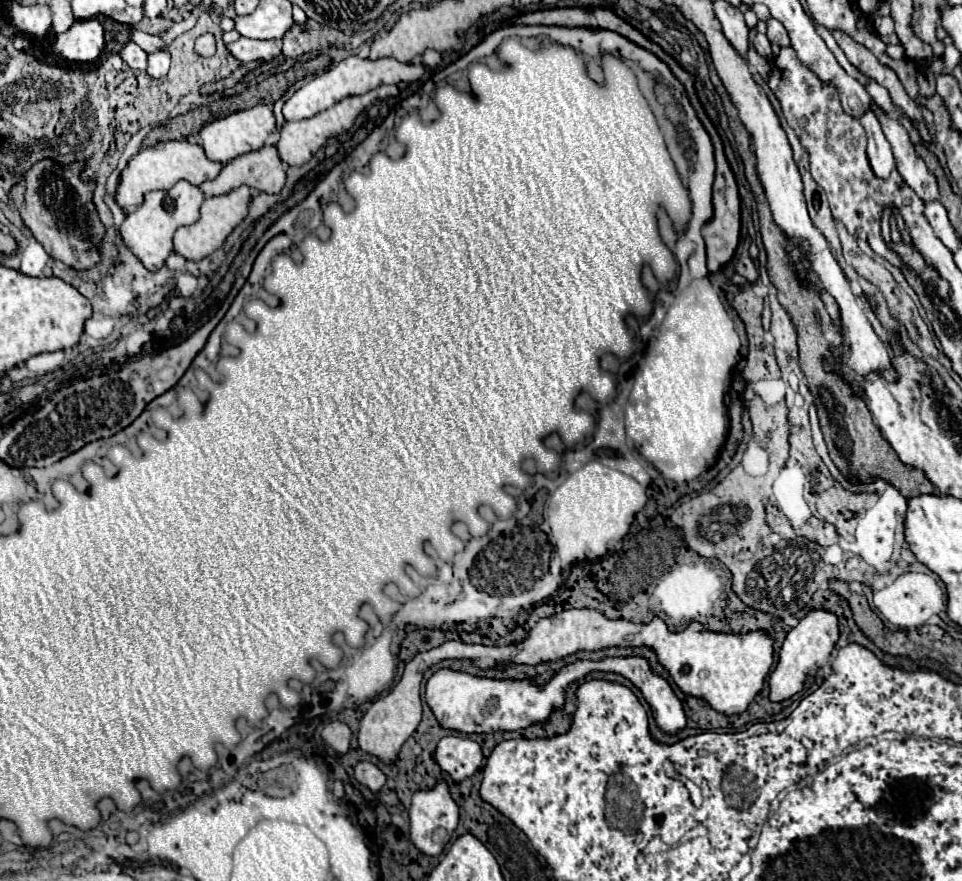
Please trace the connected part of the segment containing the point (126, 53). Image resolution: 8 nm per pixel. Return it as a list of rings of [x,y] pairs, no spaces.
[[[130,41],[122,51],[120,51],[122,59],[132,67],[132,69],[140,69],[144,71],[148,65],[148,53],[144,49],[140,49],[134,41]]]

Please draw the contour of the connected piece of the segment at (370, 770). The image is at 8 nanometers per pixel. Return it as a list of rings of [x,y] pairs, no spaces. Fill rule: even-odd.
[[[362,761],[362,763],[356,765],[354,777],[356,777],[356,781],[358,781],[360,785],[368,787],[368,789],[374,791],[374,793],[380,791],[380,789],[384,787],[384,783],[386,783],[384,773],[382,773],[376,765],[372,765],[372,763],[368,763],[368,761]]]

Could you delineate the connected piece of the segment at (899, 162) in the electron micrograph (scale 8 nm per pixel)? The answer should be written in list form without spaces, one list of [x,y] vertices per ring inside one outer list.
[[[880,107],[874,111],[880,117],[880,125],[882,125],[882,131],[884,131],[888,143],[892,145],[892,151],[896,157],[896,169],[902,175],[902,179],[908,183],[908,187],[912,187],[916,191],[916,195],[922,201],[938,199],[938,185],[934,181],[934,175],[926,169],[924,161],[916,155],[906,129],[898,121],[886,117],[880,111]]]

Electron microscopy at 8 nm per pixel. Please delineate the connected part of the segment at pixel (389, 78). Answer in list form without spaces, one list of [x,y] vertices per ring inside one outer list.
[[[348,57],[344,61],[340,61],[338,65],[330,67],[328,71],[316,75],[310,83],[306,83],[304,87],[300,87],[284,105],[282,113],[286,117],[286,121],[298,121],[298,119],[308,119],[318,115],[320,111],[326,111],[328,107],[332,107],[334,103],[342,101],[344,97],[350,95],[364,95],[384,83],[412,83],[418,81],[424,73],[424,65],[414,65],[414,63],[400,63],[396,59],[360,59],[360,57]]]

